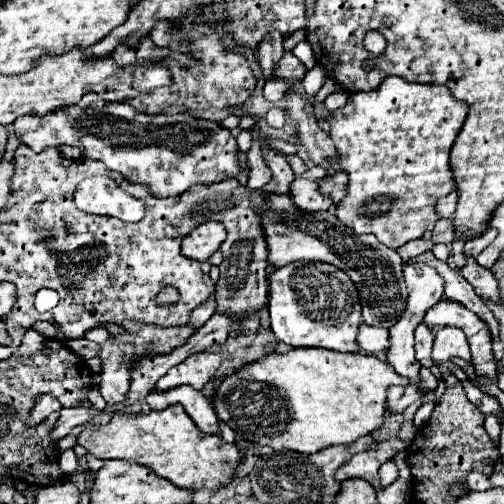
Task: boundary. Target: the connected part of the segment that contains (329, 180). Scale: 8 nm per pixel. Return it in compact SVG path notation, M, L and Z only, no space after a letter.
M337 170L331 176L325 176L319 180L319 192L329 196L335 204L341 202L347 194L347 172Z

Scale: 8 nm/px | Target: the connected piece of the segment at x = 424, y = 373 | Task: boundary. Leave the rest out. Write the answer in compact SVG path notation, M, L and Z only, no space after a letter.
M421 367L420 369L421 382L419 387L423 392L428 393L431 390L435 390L438 385L438 380L432 374L429 368Z

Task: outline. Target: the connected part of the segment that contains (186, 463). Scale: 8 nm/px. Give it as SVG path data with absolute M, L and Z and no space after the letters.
M179 404L167 406L165 410L133 414L115 412L107 424L83 426L77 444L101 460L121 458L149 466L157 476L189 490L217 490L219 486L229 484L239 460L243 458L243 452L235 444L225 442L221 436L203 434Z

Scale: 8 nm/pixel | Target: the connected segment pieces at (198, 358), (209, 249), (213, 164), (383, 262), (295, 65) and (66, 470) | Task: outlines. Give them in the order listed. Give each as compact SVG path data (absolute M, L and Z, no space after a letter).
M209 352L193 354L185 362L173 366L163 378L159 378L155 390L167 392L181 384L189 384L195 390L201 390L213 378L213 374L221 362L223 362L223 358L219 354L209 354Z
M203 222L199 226L195 226L185 238L183 238L183 244L181 244L181 252L187 256L187 258L193 258L193 260L209 260L211 254L221 246L225 238L225 230L221 226L221 222Z
M95 92L85 94L75 106L63 106L45 116L27 114L17 118L13 128L17 138L35 152L47 146L77 146L85 158L101 160L131 184L145 186L155 198L181 194L193 184L213 184L227 176L239 178L241 182L249 176L249 164L239 164L235 136L221 124L211 126L211 122L187 114L141 114L123 102L105 102Z
M271 194L271 202L263 206L263 226L267 226L267 248L271 266L287 266L291 262L327 262L343 270L357 286L363 306L363 322L369 326L389 328L395 324L397 308L407 298L401 256L383 246L373 234L355 234L347 230L331 212L303 214L289 196Z
M285 52L283 62L279 62L279 66L275 68L275 76L287 78L287 80L301 80L305 74L307 74L307 68L291 52Z
M65 450L65 452L61 454L61 458L59 458L59 466L61 466L63 474L67 474L67 476L75 472L75 468L77 468L77 458L75 458L73 450Z

